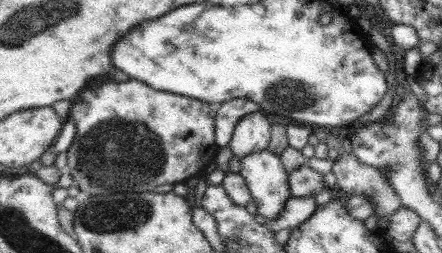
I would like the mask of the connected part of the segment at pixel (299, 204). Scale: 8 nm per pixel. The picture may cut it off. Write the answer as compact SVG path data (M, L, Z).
M313 195L296 197L291 196L286 200L281 216L277 220L268 220L269 230L277 233L283 229L293 229L303 224L317 208Z

